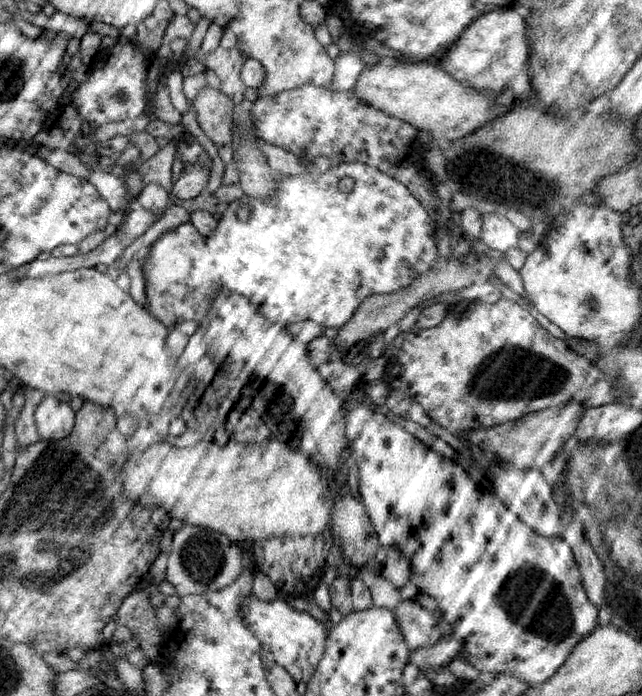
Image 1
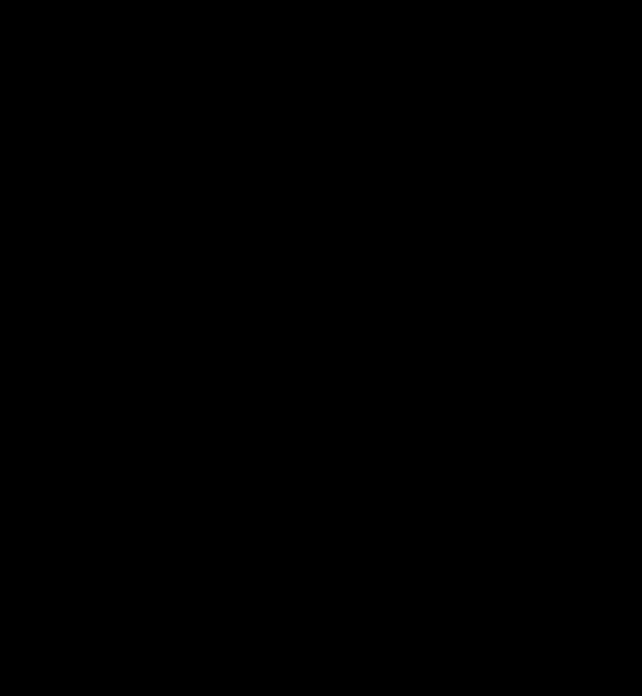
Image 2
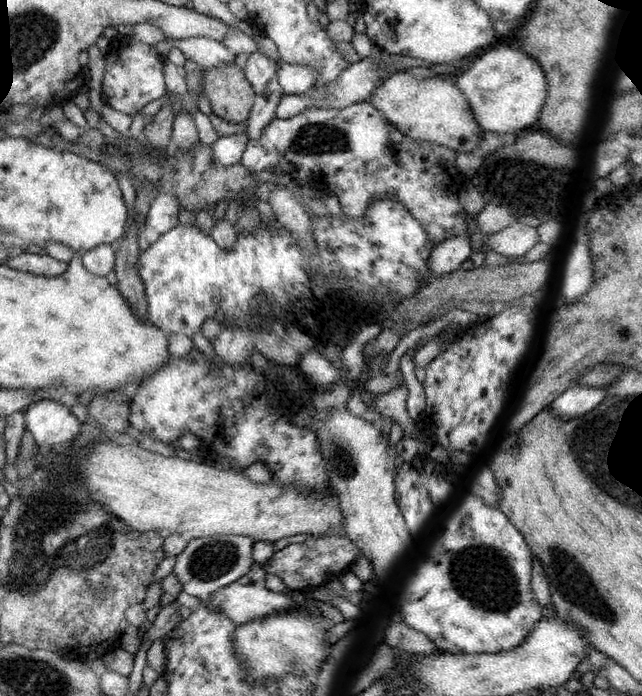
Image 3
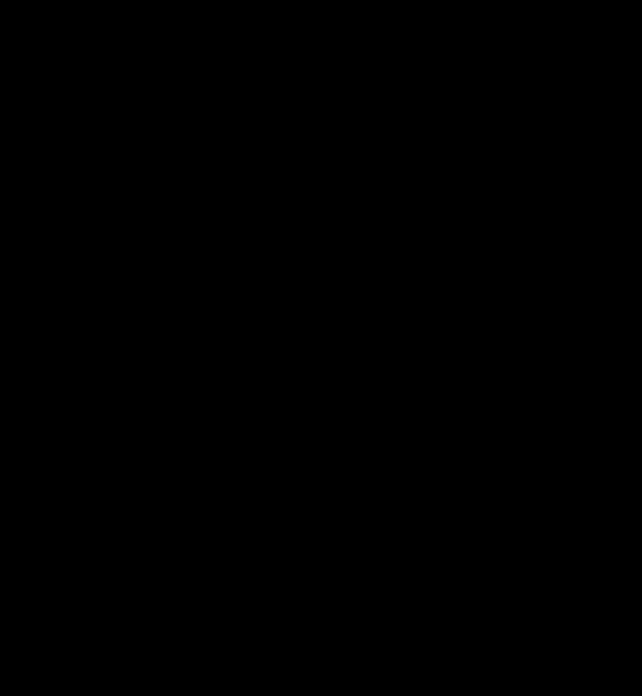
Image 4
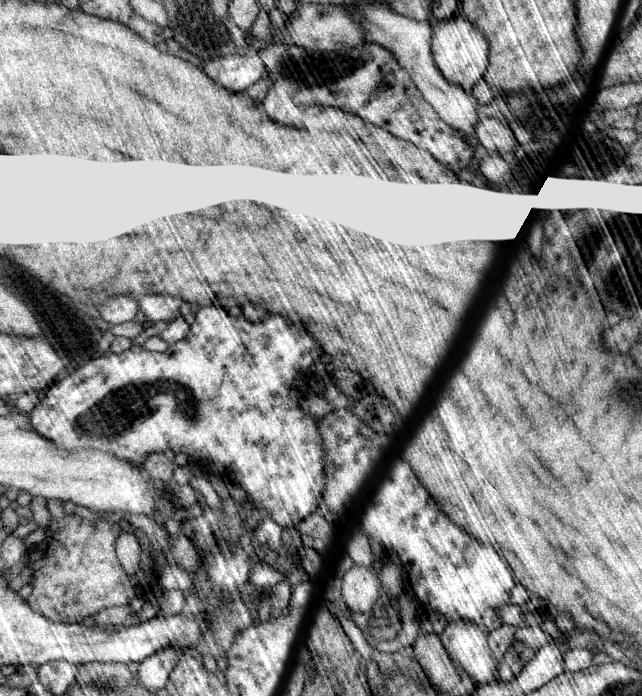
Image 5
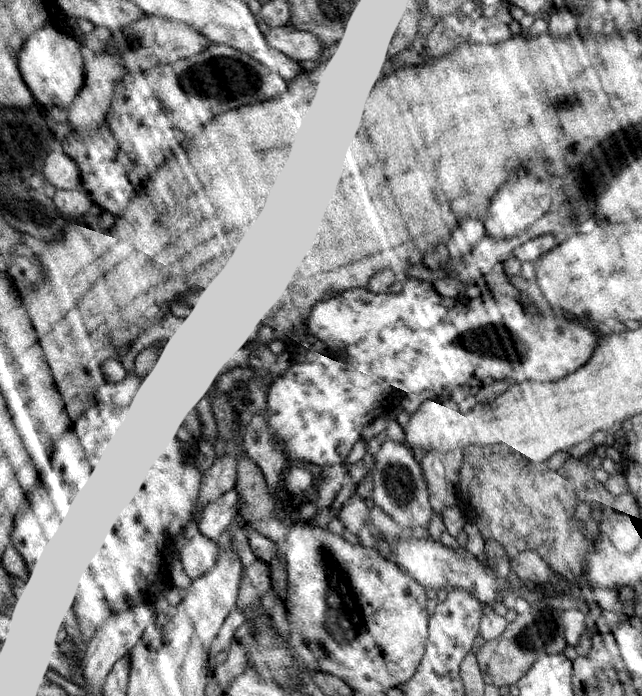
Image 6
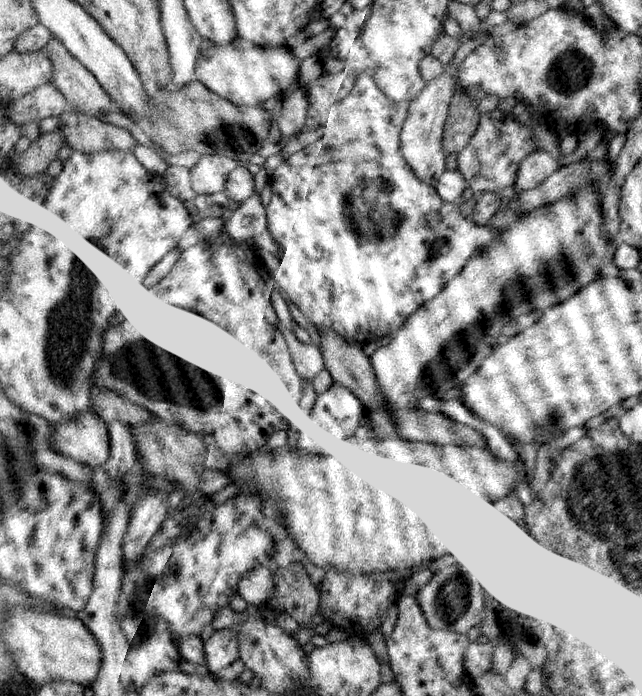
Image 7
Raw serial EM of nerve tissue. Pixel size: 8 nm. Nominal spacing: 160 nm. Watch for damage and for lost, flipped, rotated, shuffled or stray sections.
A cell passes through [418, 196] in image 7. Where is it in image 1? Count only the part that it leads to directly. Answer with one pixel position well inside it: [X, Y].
[310, 256]

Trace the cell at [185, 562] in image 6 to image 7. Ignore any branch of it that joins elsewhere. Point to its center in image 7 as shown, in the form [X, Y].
[220, 649]

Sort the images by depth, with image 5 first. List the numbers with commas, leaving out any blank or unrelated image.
5, 6, 3, 1, 7

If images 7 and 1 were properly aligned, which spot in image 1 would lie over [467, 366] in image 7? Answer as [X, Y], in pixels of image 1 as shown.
[213, 361]

